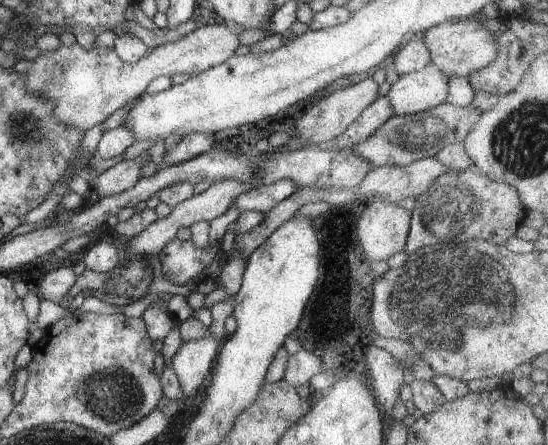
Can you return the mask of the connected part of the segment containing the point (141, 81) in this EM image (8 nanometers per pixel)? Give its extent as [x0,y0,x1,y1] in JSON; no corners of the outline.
[23,22,241,134]

